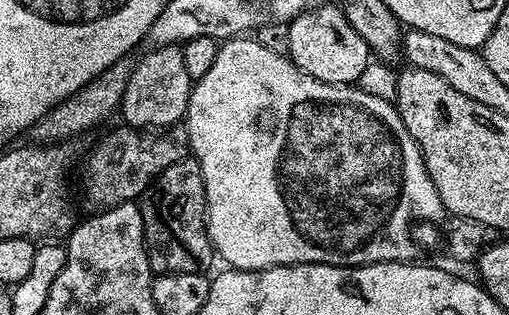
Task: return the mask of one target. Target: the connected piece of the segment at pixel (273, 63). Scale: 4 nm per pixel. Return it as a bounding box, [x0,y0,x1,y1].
[186,36,446,270]

